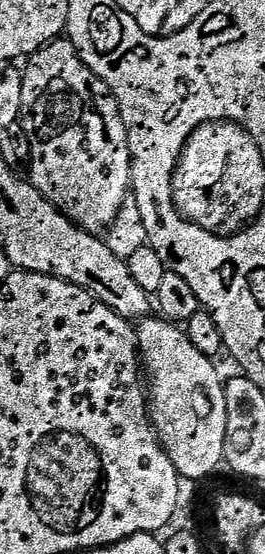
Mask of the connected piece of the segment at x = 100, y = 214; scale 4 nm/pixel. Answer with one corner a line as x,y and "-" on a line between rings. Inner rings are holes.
56,40
36,50
30,58
26,59
27,66
21,73
21,110
18,123
24,126
25,135
29,140
29,167
31,166
31,174
29,173
29,181
37,188
37,192
41,192
41,196
45,196
66,218
76,222
77,225
85,230
92,232
103,232
112,225
115,215
124,206
128,192
131,188
131,153
129,152
129,144
127,143
127,129
123,123
123,117
119,111
119,105
113,95
111,89
104,84
94,72
79,59
79,55
75,53
73,44
69,40

